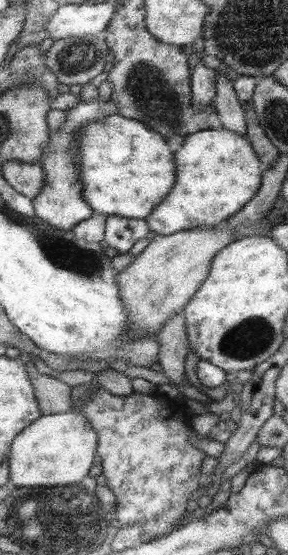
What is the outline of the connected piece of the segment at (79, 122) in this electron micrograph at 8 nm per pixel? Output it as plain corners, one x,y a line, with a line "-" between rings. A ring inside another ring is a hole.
97,97
88,102
77,102
74,107
67,109
66,122
61,125
58,132
51,130
50,142
45,150
44,158
39,162
44,167
45,182
44,189
34,197
34,204
37,215
49,222
52,226
63,231
72,230
79,223
91,219
93,207
84,198
84,183
82,182
82,165
77,157
79,152
80,131
97,121
107,119
110,115
117,114
120,107
110,97
110,99

